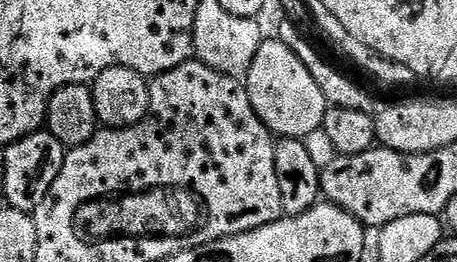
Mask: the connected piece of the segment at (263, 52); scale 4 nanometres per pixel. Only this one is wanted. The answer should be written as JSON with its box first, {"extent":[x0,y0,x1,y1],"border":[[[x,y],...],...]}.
{"extent":[246,37,329,139],"border":[[[265,37],[258,48],[258,56],[254,56],[254,64],[250,64],[246,75],[246,85],[250,104],[254,104],[254,112],[273,135],[281,139],[303,139],[310,132],[321,129],[329,105],[322,88],[310,76],[310,68],[298,60],[298,56],[280,41],[279,37]]]}

